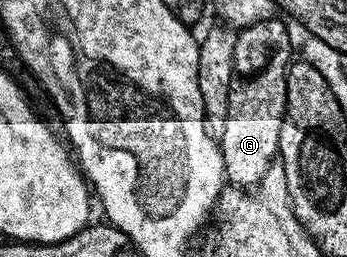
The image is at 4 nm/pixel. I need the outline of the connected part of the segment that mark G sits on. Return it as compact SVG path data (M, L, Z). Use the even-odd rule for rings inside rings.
M279 19L252 23L237 34L227 120L219 140L226 180L232 186L252 189L279 153L279 133L286 111L286 73L293 59L289 31Z

